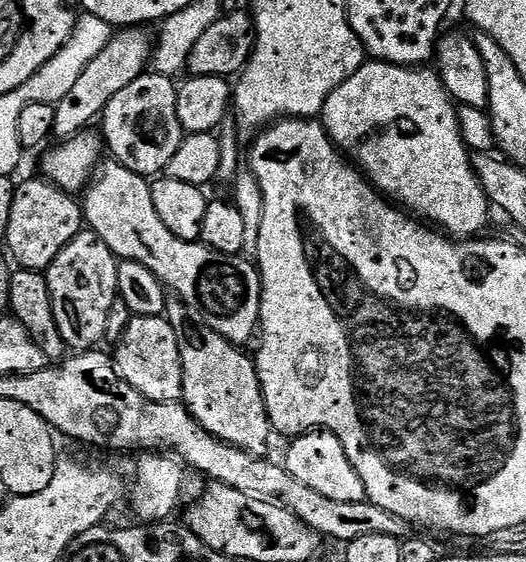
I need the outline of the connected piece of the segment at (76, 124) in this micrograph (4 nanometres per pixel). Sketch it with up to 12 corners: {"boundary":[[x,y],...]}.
{"boundary":[[116,30],[55,104],[55,135],[70,139],[145,74],[153,39]]}

